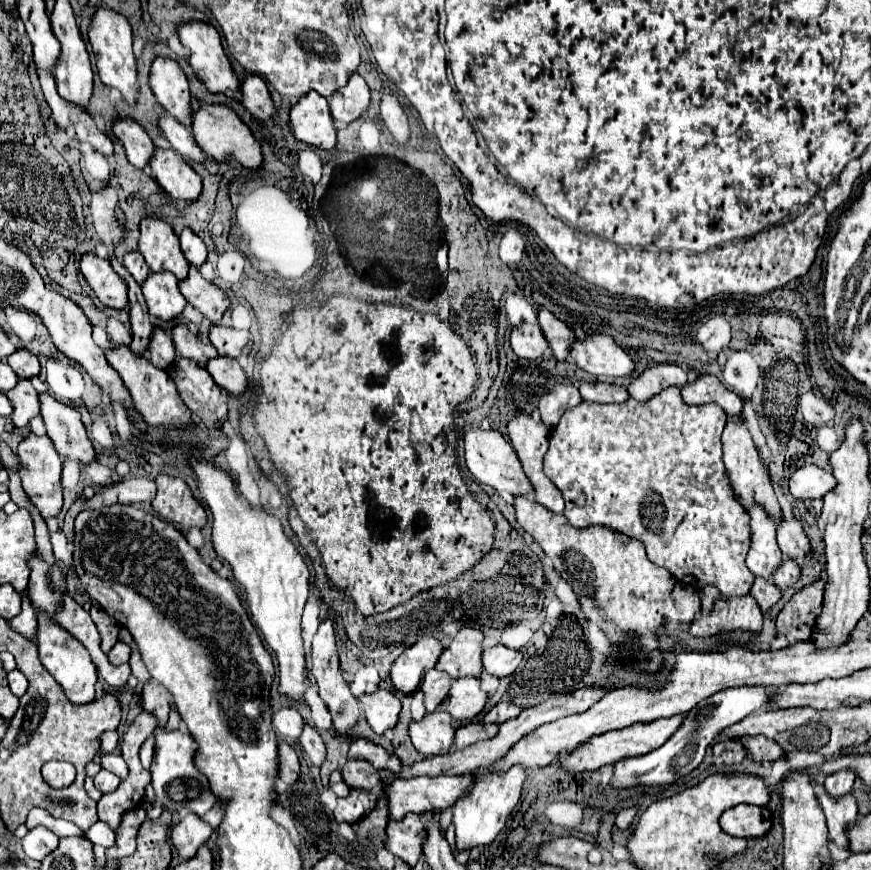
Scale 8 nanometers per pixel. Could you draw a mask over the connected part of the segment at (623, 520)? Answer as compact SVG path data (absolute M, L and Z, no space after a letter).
M674 385L674 387L668 387L668 389L662 389L658 393L658 397L650 397L648 401L636 401L632 397L628 397L628 401L620 403L620 405L596 405L594 401L582 401L580 405L568 409L560 423L556 425L556 429L552 429L552 435L550 435L550 447L546 451L546 457L544 457L544 473L548 479L552 479L552 483L562 491L564 495L564 501L566 501L566 509L564 509L564 515L566 519L570 521L570 525L574 527L588 527L588 525L608 525L628 537L634 537L634 539L640 539L646 547L646 553L648 553L648 559L658 565L658 567L664 567L668 569L682 585L688 585L696 591L700 591L704 585L716 585L720 589L720 593L724 597L734 597L734 595L746 595L752 587L752 581L754 581L754 575L750 573L750 569L746 567L744 559L746 559L746 553L748 553L748 547L750 547L750 517L746 513L746 509L736 501L736 495L732 493L732 485L728 485L728 475L726 475L726 469L724 469L724 463L722 463L722 443L720 443L720 437L722 437L722 429L726 425L726 413L720 409L720 405L686 405L680 397L680 389Z

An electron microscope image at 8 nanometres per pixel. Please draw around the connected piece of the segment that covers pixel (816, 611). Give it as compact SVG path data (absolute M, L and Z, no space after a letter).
M824 577L798 591L780 611L776 619L778 633L784 633L790 643L808 641L814 621L820 615L824 599Z

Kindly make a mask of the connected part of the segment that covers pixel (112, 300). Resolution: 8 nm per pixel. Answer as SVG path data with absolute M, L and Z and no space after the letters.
M84 253L80 259L82 275L86 277L88 285L96 293L96 297L106 305L114 309L126 309L128 297L126 297L126 283L114 273L110 267L110 261L100 259L94 253Z

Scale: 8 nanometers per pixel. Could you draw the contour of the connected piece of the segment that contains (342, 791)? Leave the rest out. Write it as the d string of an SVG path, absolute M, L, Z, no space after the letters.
M334 771L334 773L330 775L330 789L332 789L338 797L346 797L346 795L350 793L350 787L342 781L340 771Z

